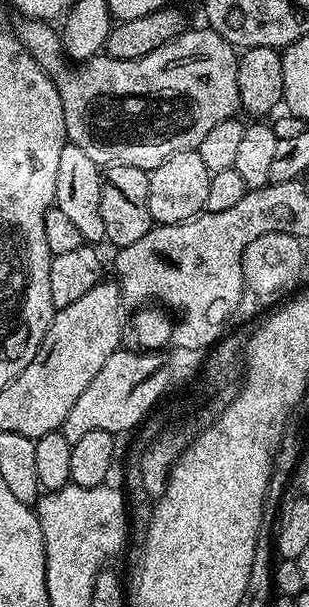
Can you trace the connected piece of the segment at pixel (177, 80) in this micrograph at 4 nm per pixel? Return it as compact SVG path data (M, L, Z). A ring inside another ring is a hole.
M24 19L19 24L18 34L25 49L34 57L34 61L38 61L38 65L44 72L50 76L54 76L54 82L58 93L62 97L62 113L66 121L66 133L68 134L68 143L71 146L82 149L82 153L86 153L86 157L90 157L90 161L100 164L101 168L110 165L134 165L143 171L152 172L155 167L162 165L162 161L166 161L166 157L170 157L174 153L186 153L187 151L195 151L202 145L202 137L206 137L206 133L210 133L210 129L214 129L214 125L218 125L221 121L237 118L238 112L241 110L240 94L238 93L238 58L237 48L231 43L227 43L218 32L211 29L203 29L204 31L185 30L183 35L179 35L174 41L170 41L166 45L162 45L162 49L154 49L154 53L146 53L146 57L138 57L137 59L111 59L107 53L101 53L92 56L91 59L83 60L73 71L56 72L56 51L58 55L58 31L55 26L49 25L47 22L38 19Z

